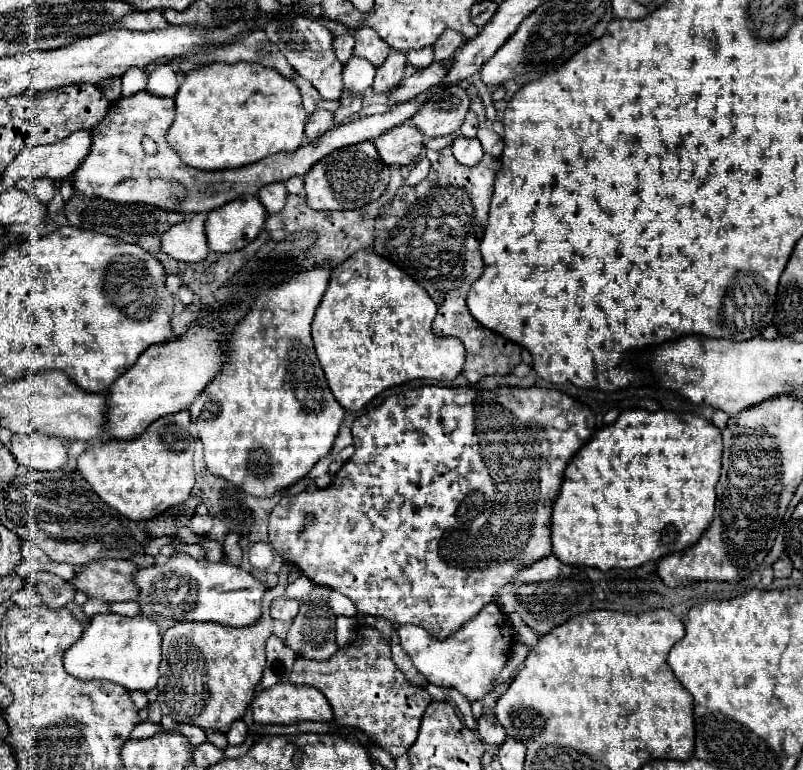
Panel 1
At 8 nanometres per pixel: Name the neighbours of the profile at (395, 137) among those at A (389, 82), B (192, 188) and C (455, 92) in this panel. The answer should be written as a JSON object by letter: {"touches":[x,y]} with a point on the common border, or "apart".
{"A":"apart","B":{"touches":[389,129]},"C":{"touches":[417,128]}}

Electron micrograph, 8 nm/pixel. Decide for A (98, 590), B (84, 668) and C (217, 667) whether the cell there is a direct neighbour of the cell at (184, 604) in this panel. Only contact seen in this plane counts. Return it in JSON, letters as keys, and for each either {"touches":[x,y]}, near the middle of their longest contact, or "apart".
{"A":{"touches":[134,583]},"B":{"touches":[152,620]},"C":{"touches":[221,623]}}

